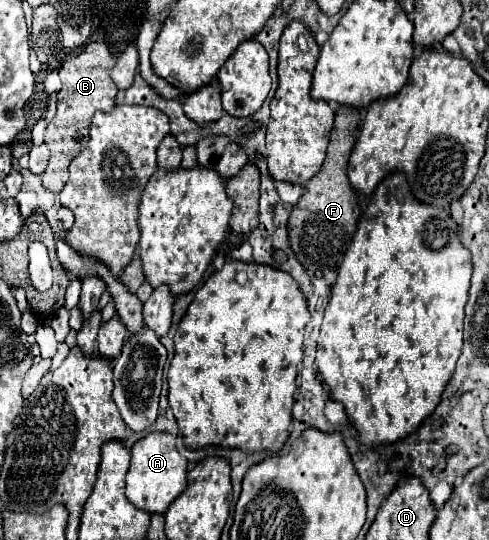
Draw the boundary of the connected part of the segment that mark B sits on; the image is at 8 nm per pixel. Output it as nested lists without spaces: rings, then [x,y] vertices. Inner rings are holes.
[[[91,41],[81,53],[71,55],[65,59],[63,67],[59,69],[61,77],[61,91],[57,101],[57,113],[47,125],[45,143],[51,151],[51,159],[47,169],[43,171],[43,185],[49,191],[61,191],[65,187],[65,181],[69,179],[69,161],[73,161],[73,155],[81,153],[89,141],[89,125],[95,111],[111,111],[115,107],[117,87],[111,79],[111,69],[115,65],[115,57],[109,53],[109,47],[105,41]]]

